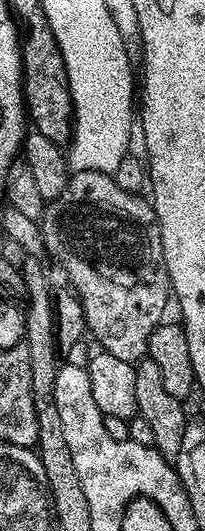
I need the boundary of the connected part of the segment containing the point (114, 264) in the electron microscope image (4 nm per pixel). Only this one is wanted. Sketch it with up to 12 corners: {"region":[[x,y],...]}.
{"region":[[75,171],[38,222],[87,332],[147,354],[170,305],[151,204]]}

